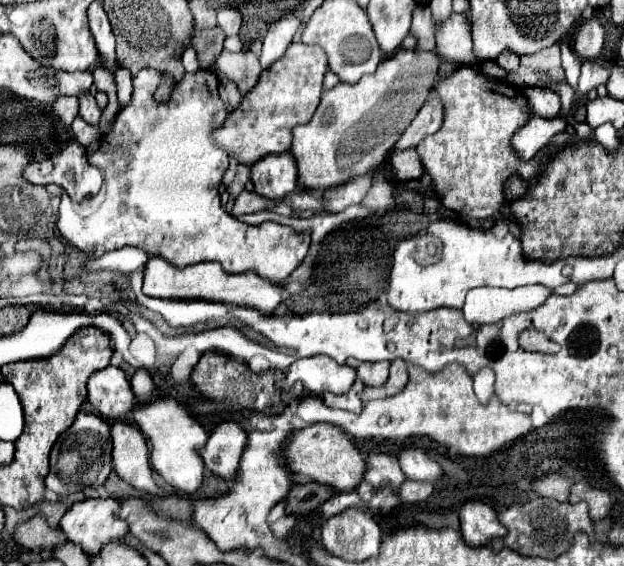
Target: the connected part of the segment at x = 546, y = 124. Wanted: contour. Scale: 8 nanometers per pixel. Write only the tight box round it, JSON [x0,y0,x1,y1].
[511,113,567,161]

